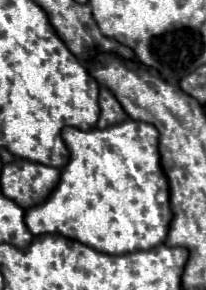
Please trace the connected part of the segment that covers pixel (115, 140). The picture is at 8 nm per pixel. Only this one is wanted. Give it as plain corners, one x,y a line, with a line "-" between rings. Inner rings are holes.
123,120
105,130
91,128
63,128
61,138
69,150
69,162
61,170
59,184
55,190
37,206
25,212
25,224
33,236
41,234
63,234
65,238
83,242
105,254
127,254
135,250
149,250
165,242
171,208
169,208
169,184
159,162
159,134
151,124

